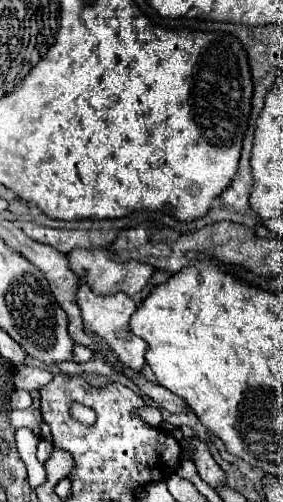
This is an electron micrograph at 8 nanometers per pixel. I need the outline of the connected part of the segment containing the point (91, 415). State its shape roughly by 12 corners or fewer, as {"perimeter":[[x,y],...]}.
{"perimeter":[[71,406],[76,420],[90,426],[96,413],[89,407]]}

